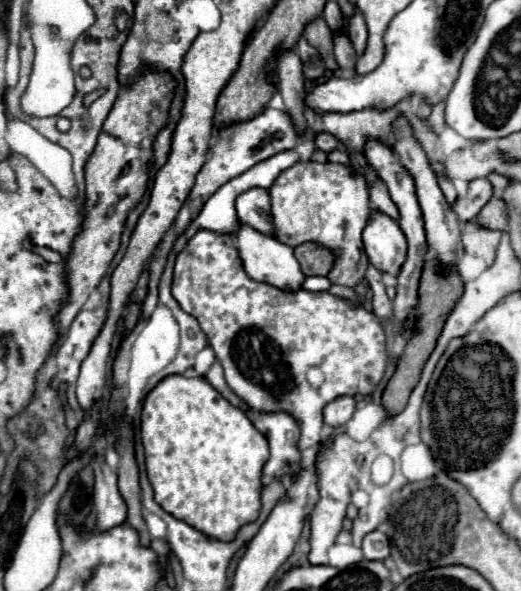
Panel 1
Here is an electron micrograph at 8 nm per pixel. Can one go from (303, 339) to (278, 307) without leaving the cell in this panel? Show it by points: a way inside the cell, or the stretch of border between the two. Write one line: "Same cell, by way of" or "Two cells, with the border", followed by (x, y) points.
Same cell, by way of (299, 316)

